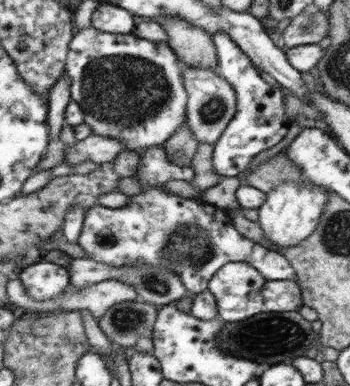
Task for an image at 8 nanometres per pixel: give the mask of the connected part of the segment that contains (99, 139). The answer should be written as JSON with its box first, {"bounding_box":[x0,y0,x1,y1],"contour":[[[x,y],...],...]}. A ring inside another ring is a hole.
{"bounding_box":[64,134,126,165],"contour":[[[91,134],[88,139],[77,141],[74,145],[66,148],[64,164],[77,165],[86,161],[93,161],[96,164],[113,162],[120,152],[126,151],[122,141],[112,139],[111,136],[98,136]]]}

